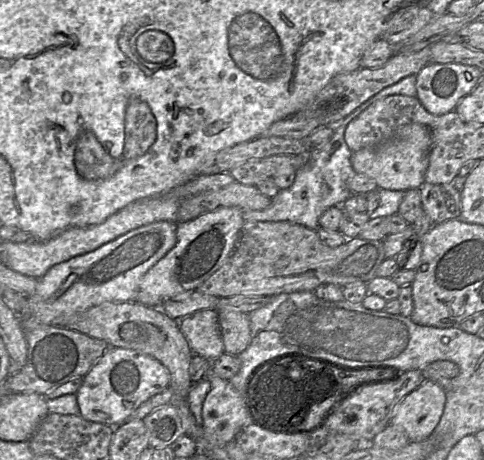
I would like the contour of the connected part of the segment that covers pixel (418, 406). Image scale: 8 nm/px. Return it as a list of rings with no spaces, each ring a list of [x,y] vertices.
[[[426,380],[407,394],[398,405],[390,424],[401,429],[411,442],[430,437],[444,411],[446,391]]]

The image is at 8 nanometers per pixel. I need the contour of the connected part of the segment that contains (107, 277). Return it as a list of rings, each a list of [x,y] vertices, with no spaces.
[[[157,221],[134,229],[89,253],[75,256],[50,268],[37,279],[33,295],[27,297],[26,312],[42,325],[66,326],[72,316],[105,302],[136,301],[145,273],[176,244],[177,223]]]

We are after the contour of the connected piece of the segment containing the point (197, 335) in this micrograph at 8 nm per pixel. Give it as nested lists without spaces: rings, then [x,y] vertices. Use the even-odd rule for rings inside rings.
[[[215,309],[199,310],[184,317],[179,321],[179,328],[194,354],[212,361],[224,352],[218,312]]]

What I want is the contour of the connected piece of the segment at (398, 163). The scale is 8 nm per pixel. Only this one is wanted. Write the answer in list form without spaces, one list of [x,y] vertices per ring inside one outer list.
[[[418,123],[406,124],[387,142],[352,152],[351,165],[356,173],[374,179],[379,189],[391,191],[419,189],[425,182],[431,142],[431,132],[426,126]]]

